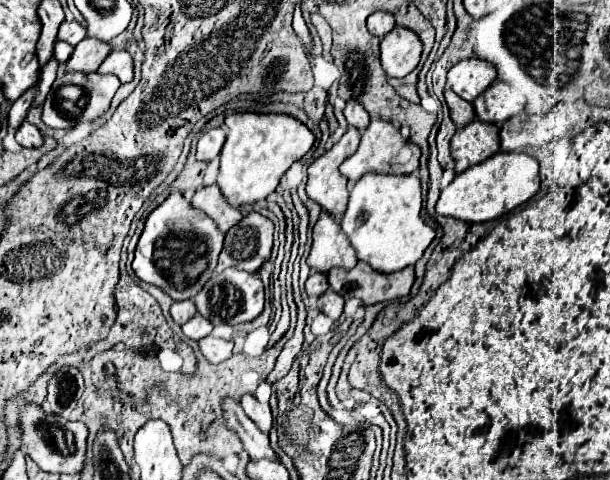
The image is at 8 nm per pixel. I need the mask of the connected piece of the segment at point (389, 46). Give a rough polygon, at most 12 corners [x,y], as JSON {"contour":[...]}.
{"contour":[[396,26],[380,44],[382,68],[402,78],[418,66],[420,36]]}

